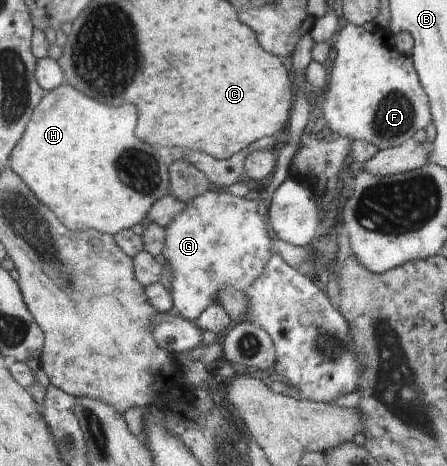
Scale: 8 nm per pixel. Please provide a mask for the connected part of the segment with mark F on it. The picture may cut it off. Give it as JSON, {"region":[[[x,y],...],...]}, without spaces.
{"region":[[[348,23],[339,31],[333,47],[335,59],[327,63],[330,73],[327,94],[324,101],[315,101],[315,112],[323,112],[323,118],[336,134],[336,137],[350,137],[363,140],[379,150],[401,145],[410,140],[415,131],[424,129],[431,120],[429,104],[413,69],[413,61],[409,56],[401,55],[392,45],[394,35],[382,28],[364,31],[361,26]]]}

